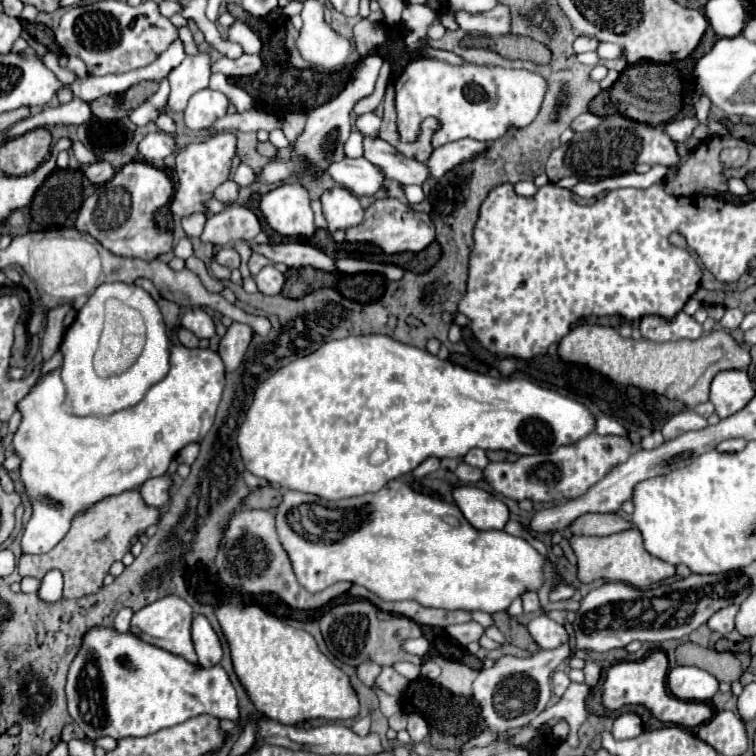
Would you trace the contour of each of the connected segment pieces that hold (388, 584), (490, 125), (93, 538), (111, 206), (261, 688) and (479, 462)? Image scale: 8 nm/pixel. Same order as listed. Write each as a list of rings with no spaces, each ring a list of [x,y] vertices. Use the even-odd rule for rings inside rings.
[[[394,479],[390,483],[386,483],[380,491],[376,493],[364,493],[360,497],[350,497],[344,501],[324,501],[316,495],[308,495],[308,493],[300,493],[300,491],[284,491],[282,493],[282,501],[278,507],[272,509],[276,513],[276,531],[280,537],[280,543],[284,547],[284,551],[288,553],[290,561],[292,561],[292,569],[294,575],[298,579],[298,583],[310,591],[310,593],[318,593],[324,591],[326,587],[330,587],[332,583],[338,581],[350,581],[354,585],[362,585],[368,591],[372,591],[374,595],[378,595],[384,601],[404,601],[404,599],[412,599],[418,601],[424,607],[440,607],[440,609],[464,609],[464,611],[484,611],[484,613],[498,613],[498,611],[506,611],[508,605],[512,603],[512,599],[520,597],[524,591],[538,591],[542,585],[542,565],[544,559],[542,555],[522,537],[514,537],[508,535],[504,531],[478,531],[474,529],[460,513],[460,509],[454,503],[442,501],[442,499],[434,499],[422,493],[416,493],[412,487],[408,487],[406,483],[400,479]]]
[[[416,59],[406,65],[396,81],[396,113],[398,131],[404,141],[418,135],[422,119],[436,117],[440,127],[432,135],[432,147],[442,147],[464,137],[476,141],[494,141],[508,127],[526,127],[538,115],[546,93],[540,75],[524,69],[488,69],[482,65],[448,65],[436,59]]]
[[[124,491],[120,495],[110,495],[92,507],[92,511],[84,511],[84,515],[76,515],[72,519],[72,527],[68,535],[48,553],[44,555],[22,555],[18,571],[22,577],[42,579],[50,569],[58,569],[64,575],[64,597],[78,599],[90,593],[100,591],[104,585],[104,577],[114,561],[120,561],[130,547],[138,541],[140,533],[144,533],[154,521],[158,521],[160,511],[154,507],[146,507],[140,493]]]
[[[132,161],[116,171],[116,175],[104,183],[102,187],[96,187],[96,191],[82,203],[82,209],[76,219],[76,229],[90,233],[96,241],[100,241],[108,251],[122,257],[138,257],[138,259],[156,259],[162,253],[168,253],[172,249],[172,235],[160,235],[160,231],[154,225],[154,211],[164,207],[174,193],[174,183],[168,175],[168,171],[158,169],[144,161]]]
[[[238,595],[216,607],[216,617],[228,639],[234,671],[262,715],[284,725],[298,725],[310,719],[344,721],[360,713],[350,677],[318,649],[308,631],[256,605],[242,605]]]
[[[470,449],[470,451],[466,453],[464,461],[466,461],[468,465],[472,465],[472,467],[480,467],[480,469],[484,469],[484,467],[490,463],[488,457],[486,457],[486,453],[484,453],[482,449]]]

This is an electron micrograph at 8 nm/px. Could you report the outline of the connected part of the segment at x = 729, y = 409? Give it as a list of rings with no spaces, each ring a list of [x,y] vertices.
[[[744,369],[720,371],[710,385],[710,401],[718,417],[728,417],[740,411],[754,397],[752,383]]]

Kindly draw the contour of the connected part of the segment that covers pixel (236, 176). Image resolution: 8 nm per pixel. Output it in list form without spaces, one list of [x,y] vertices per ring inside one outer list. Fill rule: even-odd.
[[[240,163],[236,169],[234,169],[234,173],[232,173],[232,179],[240,185],[240,187],[246,187],[246,185],[250,185],[256,177],[254,177],[254,171],[252,171],[252,167],[248,167],[246,163]]]

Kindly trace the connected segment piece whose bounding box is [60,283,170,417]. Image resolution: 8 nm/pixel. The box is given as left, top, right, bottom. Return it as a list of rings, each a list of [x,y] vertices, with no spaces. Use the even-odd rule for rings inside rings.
[[[102,283],[96,287],[94,295],[86,301],[86,305],[78,311],[76,321],[68,327],[60,351],[64,355],[62,363],[62,381],[66,385],[68,403],[72,407],[74,415],[110,415],[120,409],[134,407],[156,383],[158,379],[164,379],[164,373],[168,371],[168,357],[170,357],[170,341],[166,335],[166,325],[162,319],[162,313],[158,309],[158,303],[140,287],[126,285],[126,283]],[[110,299],[118,299],[122,303],[128,303],[128,307],[138,309],[144,315],[144,321],[148,323],[148,343],[144,345],[144,351],[140,353],[140,359],[124,371],[124,375],[116,375],[116,379],[100,379],[96,371],[92,371],[92,355],[98,347],[98,337],[104,329],[104,317],[106,317],[106,303]]]

